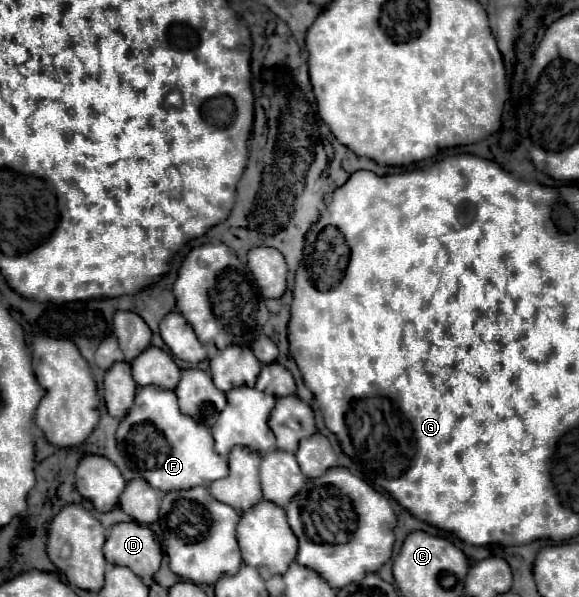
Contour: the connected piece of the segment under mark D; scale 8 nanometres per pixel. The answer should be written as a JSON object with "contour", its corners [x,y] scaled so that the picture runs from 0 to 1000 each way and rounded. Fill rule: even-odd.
{"contour":[[[235,873],[225,876],[204,876],[190,886],[183,913],[180,913],[180,933],[193,946],[211,946],[228,953],[238,966],[256,970],[263,966],[280,943],[280,916],[276,906],[266,899],[266,893],[252,879],[238,879]]]}

